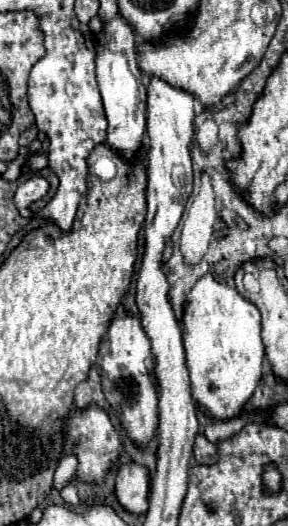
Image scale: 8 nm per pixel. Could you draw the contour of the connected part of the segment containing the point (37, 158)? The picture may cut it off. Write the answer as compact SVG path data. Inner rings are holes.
M32 153L32 155L26 159L26 165L28 165L32 171L40 171L40 169L44 169L44 167L48 165L48 159L46 159L46 155L42 155L42 153Z

